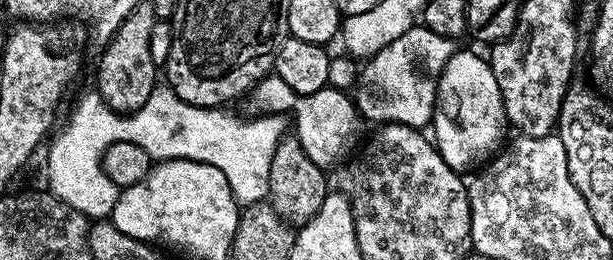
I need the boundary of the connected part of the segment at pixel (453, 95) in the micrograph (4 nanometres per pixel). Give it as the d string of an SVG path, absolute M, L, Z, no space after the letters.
M454 52L450 62L443 68L436 91L432 138L440 157L450 167L464 170L464 167L480 159L483 161L495 155L501 149L500 142L509 126L491 63L474 52Z

